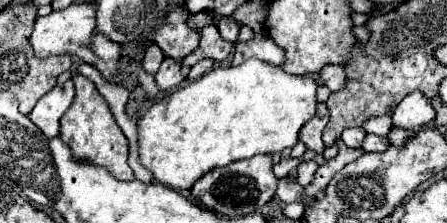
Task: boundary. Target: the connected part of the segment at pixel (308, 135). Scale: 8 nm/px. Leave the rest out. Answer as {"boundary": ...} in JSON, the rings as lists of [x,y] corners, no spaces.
{"boundary":[[[318,103],[316,115],[312,117],[312,121],[308,121],[304,125],[304,129],[300,129],[300,141],[306,143],[306,147],[318,155],[326,149],[324,141],[322,141],[322,129],[326,123],[328,123],[328,109],[324,103]]]}

